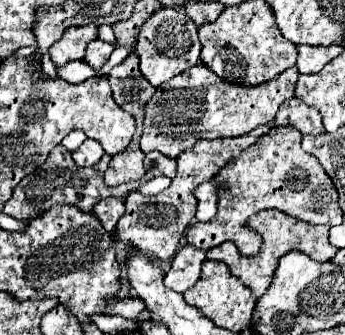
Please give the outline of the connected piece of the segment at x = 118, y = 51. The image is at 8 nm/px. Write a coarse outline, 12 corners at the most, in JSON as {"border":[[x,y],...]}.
{"border":[[115,48],[105,68],[95,74],[107,74],[113,66],[133,50],[133,48]]}

